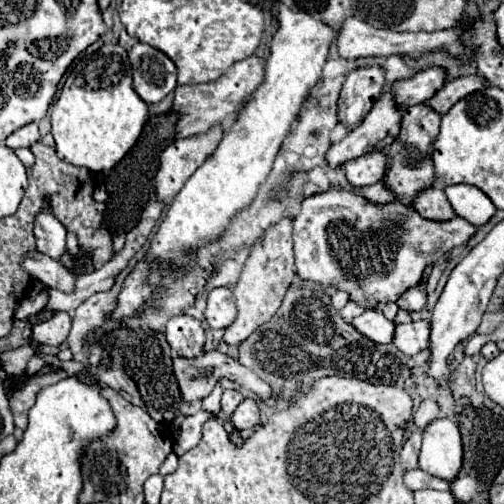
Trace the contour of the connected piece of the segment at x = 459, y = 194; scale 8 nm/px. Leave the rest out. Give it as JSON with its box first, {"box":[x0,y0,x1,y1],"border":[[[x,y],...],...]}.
{"box":[445,185,495,227],"border":[[[449,185],[445,187],[445,195],[455,215],[467,219],[475,227],[485,225],[495,213],[495,205],[491,203],[491,199],[473,185]]]}

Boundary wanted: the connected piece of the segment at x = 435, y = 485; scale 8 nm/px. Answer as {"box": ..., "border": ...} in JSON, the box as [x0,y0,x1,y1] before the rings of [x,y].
{"box":[405,469,449,491],"border":[[[411,469],[405,473],[405,483],[411,491],[417,491],[417,489],[437,489],[437,491],[447,491],[449,489],[449,483],[443,481],[443,479],[437,479],[437,477],[431,477],[429,473],[421,471],[421,469]]]}

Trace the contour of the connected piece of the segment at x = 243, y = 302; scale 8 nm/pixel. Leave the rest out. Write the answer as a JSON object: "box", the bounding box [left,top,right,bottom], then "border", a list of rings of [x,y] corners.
{"box":[223,219,295,345],"border":[[[281,219],[273,227],[269,227],[263,239],[253,245],[251,255],[243,267],[243,273],[235,287],[235,301],[237,301],[237,319],[225,329],[223,341],[227,345],[239,345],[245,341],[259,325],[267,323],[279,309],[287,287],[293,283],[295,277],[295,259],[293,259],[293,241],[291,241],[291,219]]]}

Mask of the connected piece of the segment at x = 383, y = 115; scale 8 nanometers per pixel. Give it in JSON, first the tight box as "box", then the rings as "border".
{"box":[325,93,401,167],"border":[[[383,93],[381,99],[371,107],[363,123],[347,133],[343,141],[331,145],[325,153],[329,167],[339,167],[349,159],[367,155],[371,151],[387,149],[393,139],[399,135],[401,127],[401,109],[395,105],[389,93]]]}

